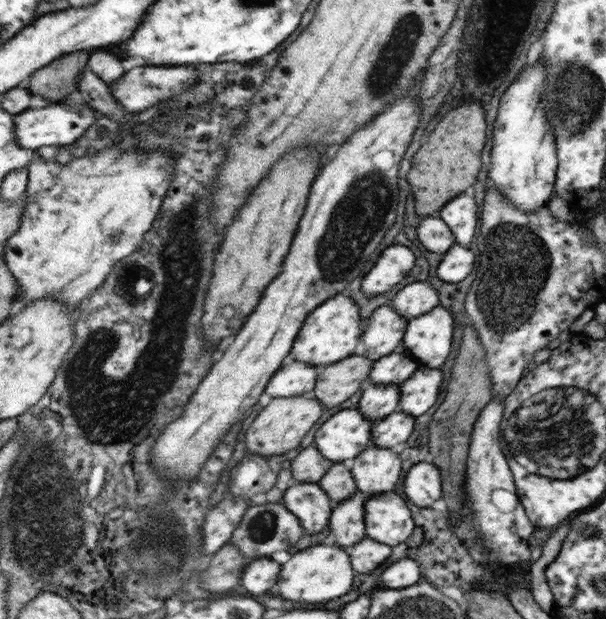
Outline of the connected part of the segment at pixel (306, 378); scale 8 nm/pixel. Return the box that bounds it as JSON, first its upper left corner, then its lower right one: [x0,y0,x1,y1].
[267,359,319,399]

